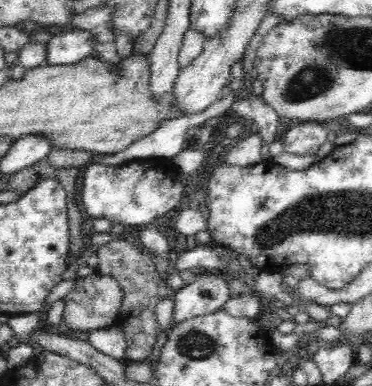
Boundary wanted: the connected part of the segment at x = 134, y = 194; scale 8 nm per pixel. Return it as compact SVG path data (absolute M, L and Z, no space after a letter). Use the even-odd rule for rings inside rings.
M170 159L131 160L120 165L90 163L83 171L81 203L87 222L94 218L119 222L127 227L142 227L167 211L181 199L181 182Z

